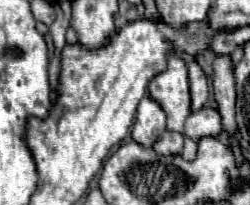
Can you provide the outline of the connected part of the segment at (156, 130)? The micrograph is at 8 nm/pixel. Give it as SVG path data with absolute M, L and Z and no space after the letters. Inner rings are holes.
M148 96L142 98L136 112L136 122L132 128L132 140L144 148L152 148L154 142L166 132L166 114Z

